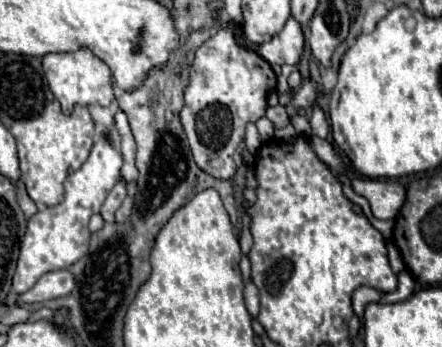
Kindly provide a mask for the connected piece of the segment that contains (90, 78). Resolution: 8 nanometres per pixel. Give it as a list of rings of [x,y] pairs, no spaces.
[[[81,48],[77,52],[67,52],[67,54],[47,54],[43,58],[43,70],[49,82],[49,90],[61,102],[65,114],[71,114],[73,106],[77,104],[109,106],[115,100],[111,68],[105,62],[101,62],[97,56],[93,56],[87,48]]]

